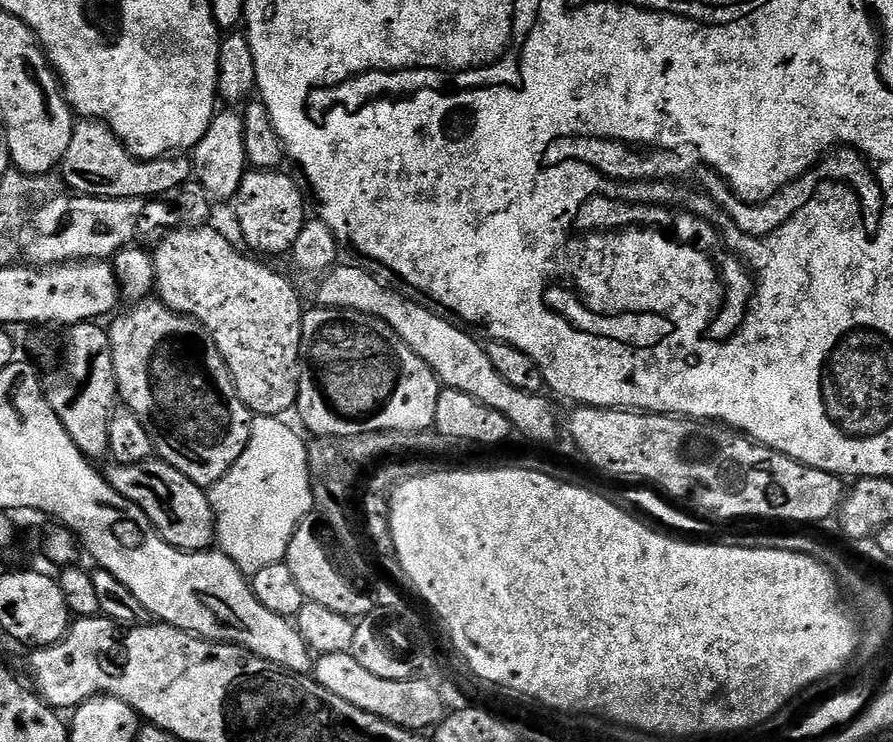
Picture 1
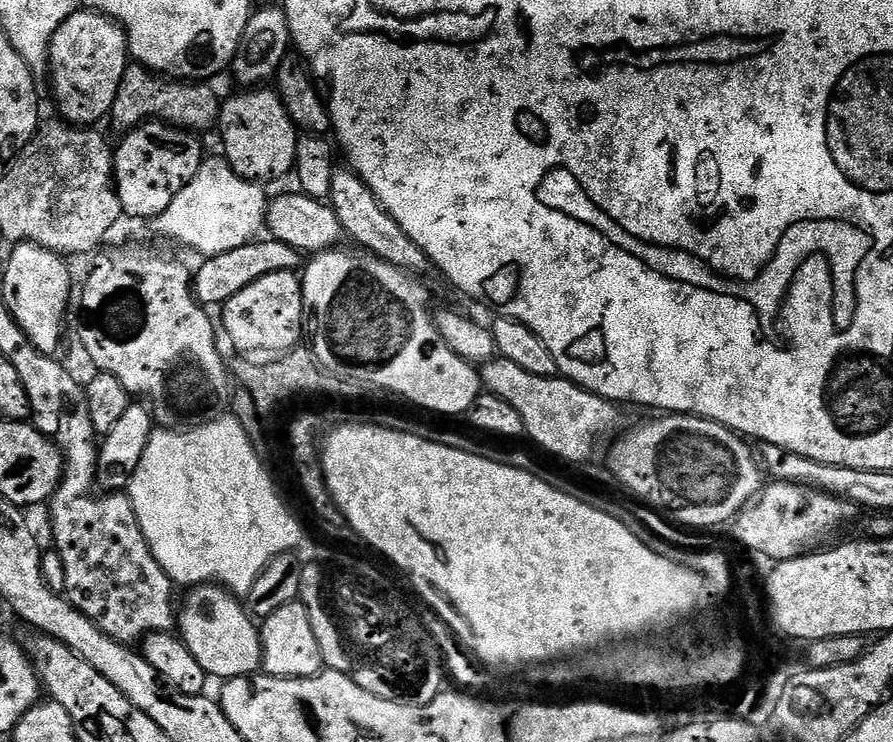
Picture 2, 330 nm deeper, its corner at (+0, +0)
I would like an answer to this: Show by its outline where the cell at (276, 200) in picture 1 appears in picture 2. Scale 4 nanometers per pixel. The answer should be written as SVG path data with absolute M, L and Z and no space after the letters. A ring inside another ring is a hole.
M268 86L249 87L220 106L218 133L224 139L223 159L242 178L257 182L280 180L295 166L298 139L296 123L290 118L279 92Z

